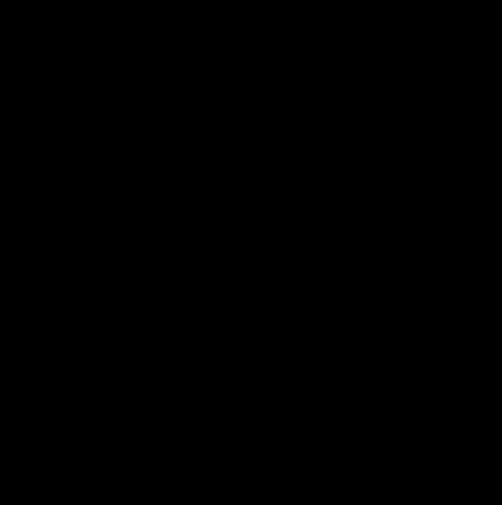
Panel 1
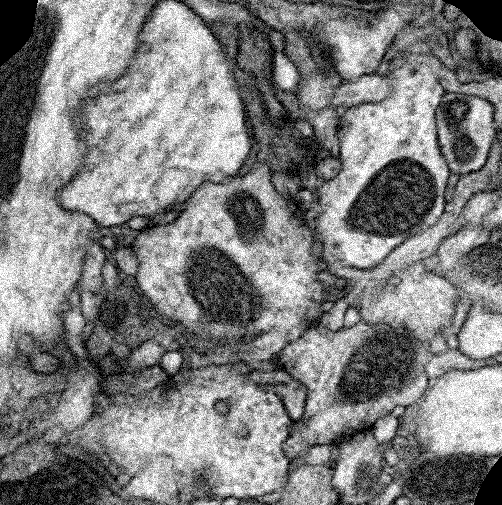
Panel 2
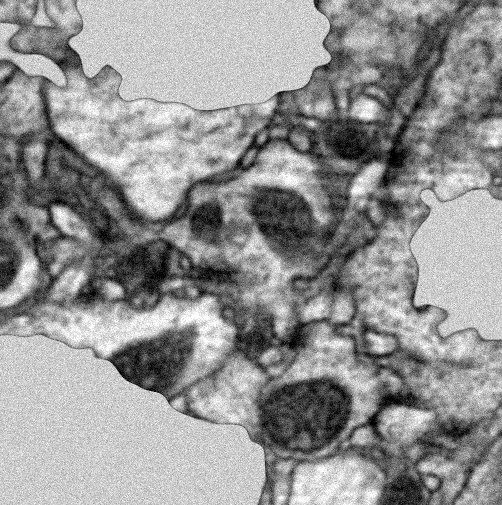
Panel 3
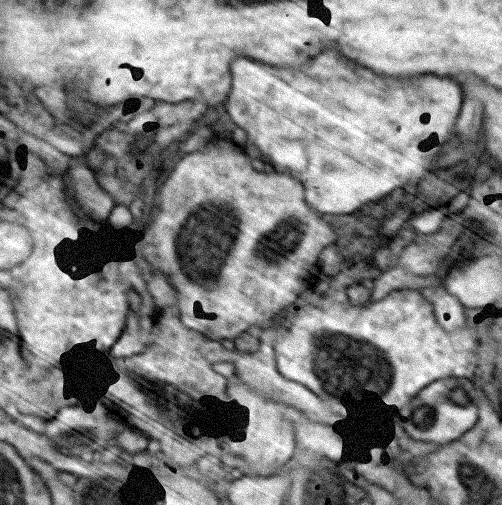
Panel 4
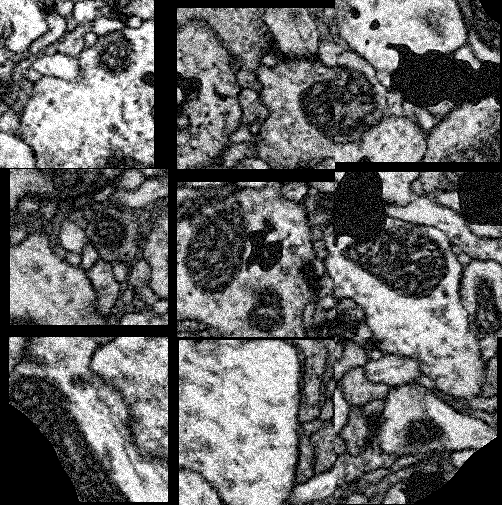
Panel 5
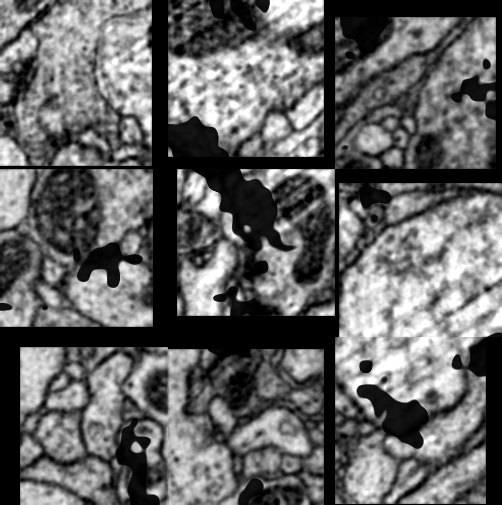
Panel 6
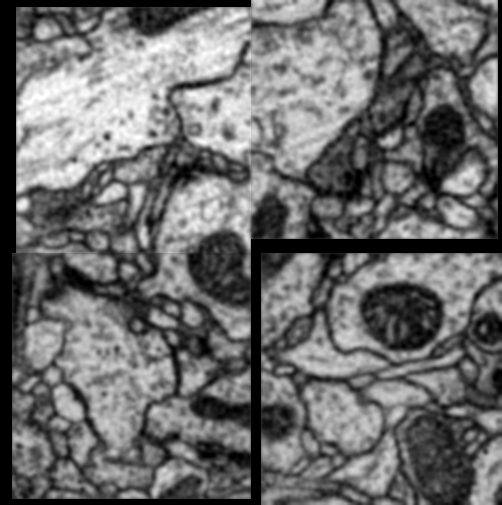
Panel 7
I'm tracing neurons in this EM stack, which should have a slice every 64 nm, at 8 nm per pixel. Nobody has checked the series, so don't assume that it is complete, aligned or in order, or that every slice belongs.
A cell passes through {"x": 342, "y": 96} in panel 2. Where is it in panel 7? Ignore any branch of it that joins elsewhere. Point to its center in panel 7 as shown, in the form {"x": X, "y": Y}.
{"x": 451, "y": 210}

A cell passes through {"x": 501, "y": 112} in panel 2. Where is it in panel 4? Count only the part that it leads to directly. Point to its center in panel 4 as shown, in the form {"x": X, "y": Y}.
{"x": 477, "y": 435}

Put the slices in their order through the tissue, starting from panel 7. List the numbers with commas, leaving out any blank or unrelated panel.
7, 4, 2, 5, 3, 6

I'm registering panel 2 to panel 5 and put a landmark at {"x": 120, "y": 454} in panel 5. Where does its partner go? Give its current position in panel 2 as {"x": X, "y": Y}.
{"x": 53, "y": 104}

